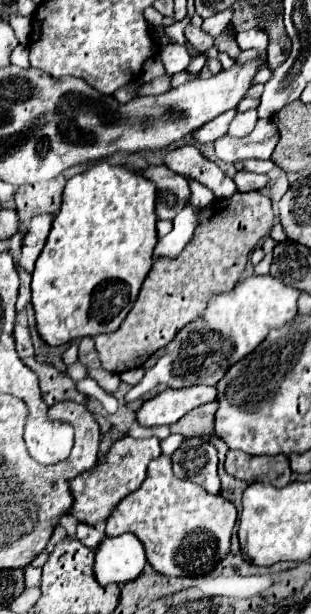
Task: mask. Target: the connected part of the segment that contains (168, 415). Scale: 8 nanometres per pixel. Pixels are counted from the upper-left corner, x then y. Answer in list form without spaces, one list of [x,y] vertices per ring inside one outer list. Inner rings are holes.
[[[192,386],[192,388],[178,388],[178,390],[164,390],[136,410],[136,422],[142,426],[160,426],[160,424],[174,424],[190,410],[216,400],[214,386]]]

